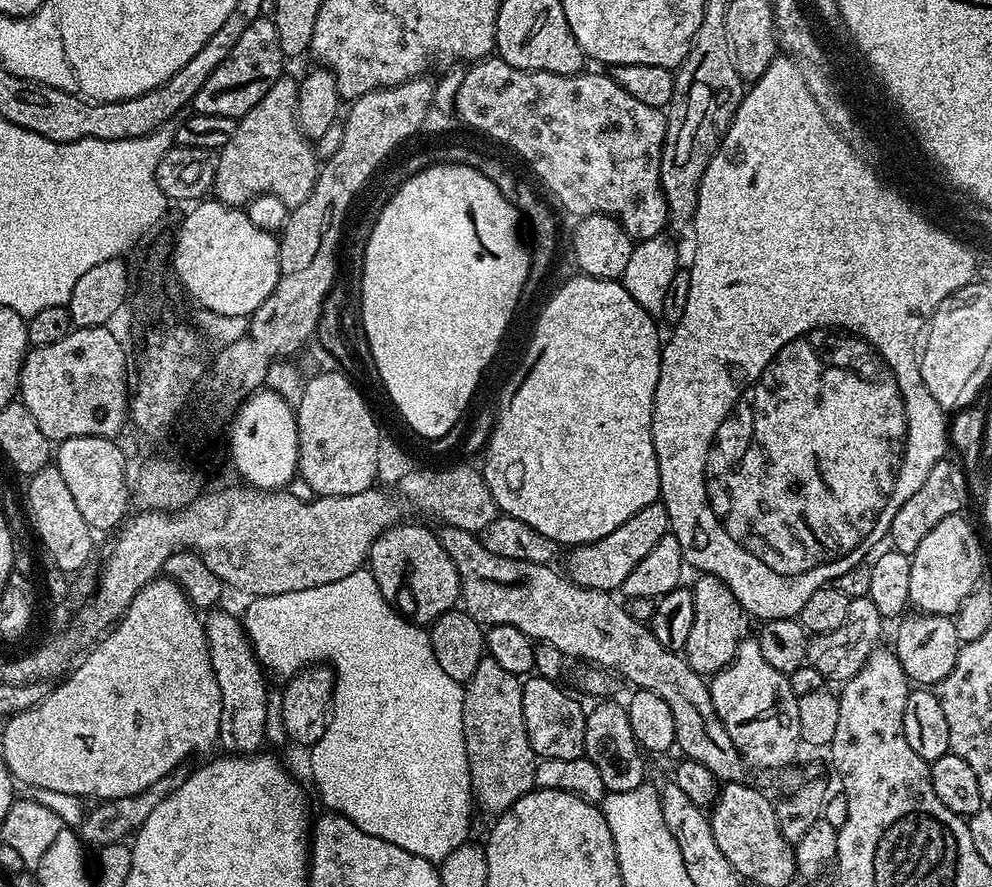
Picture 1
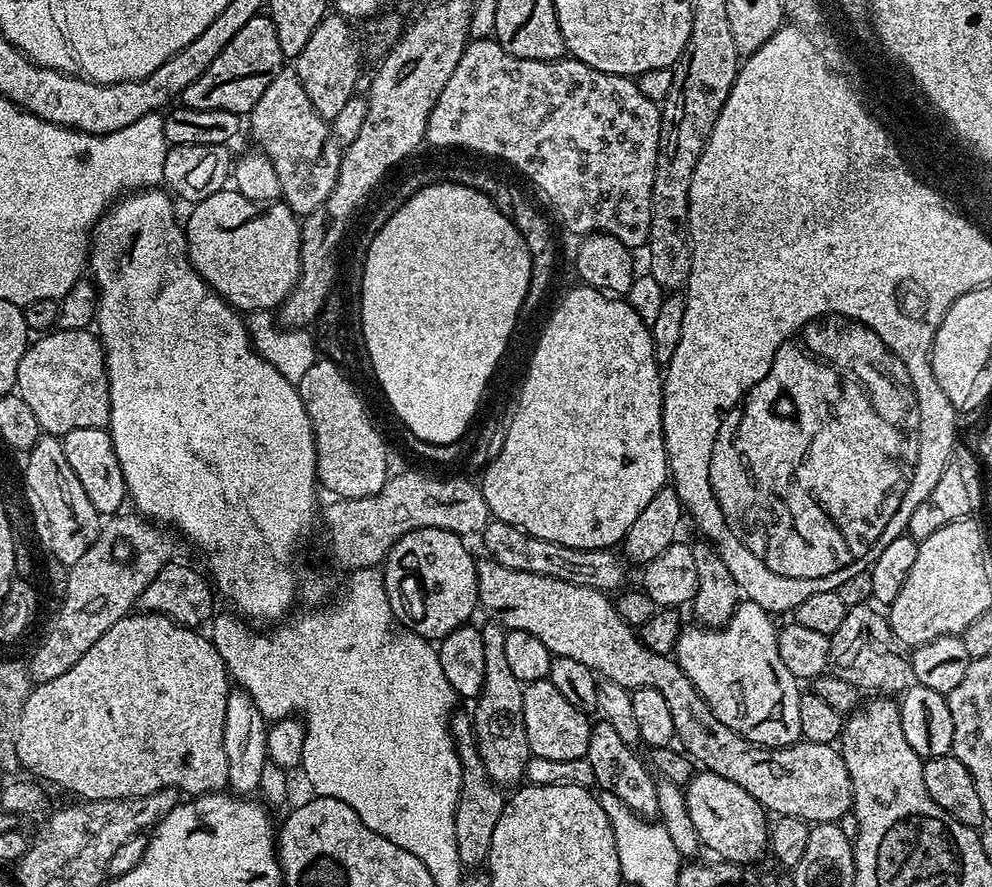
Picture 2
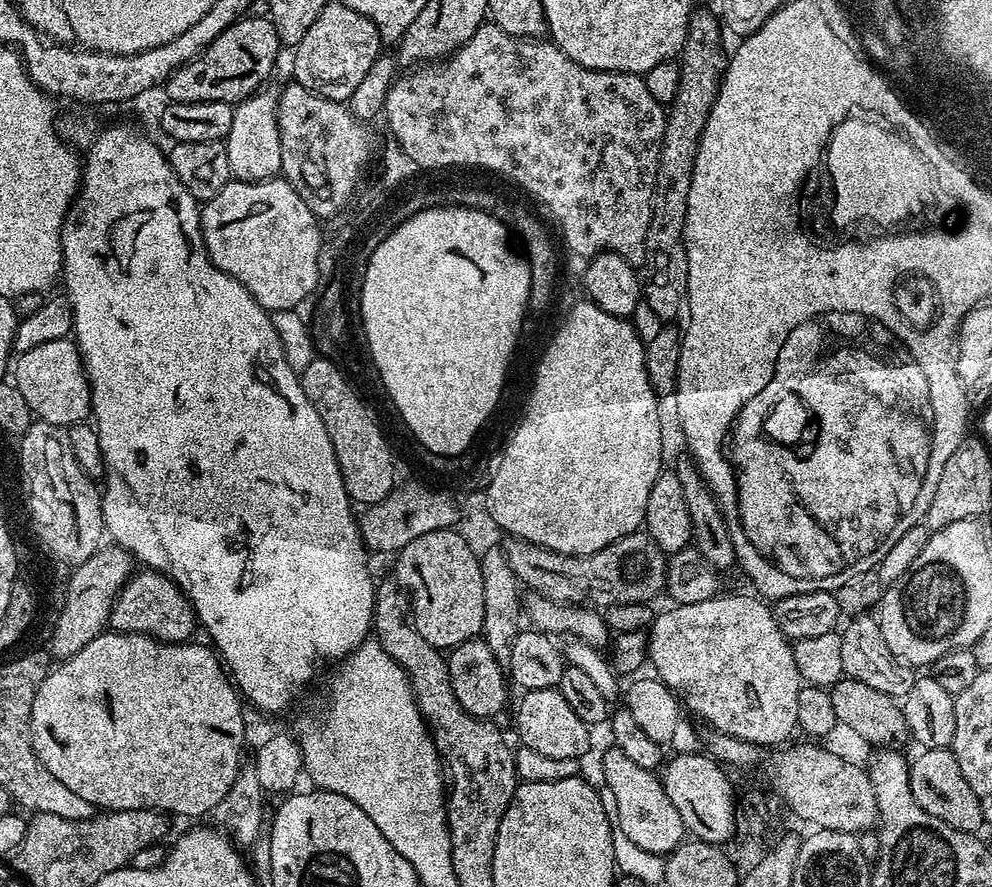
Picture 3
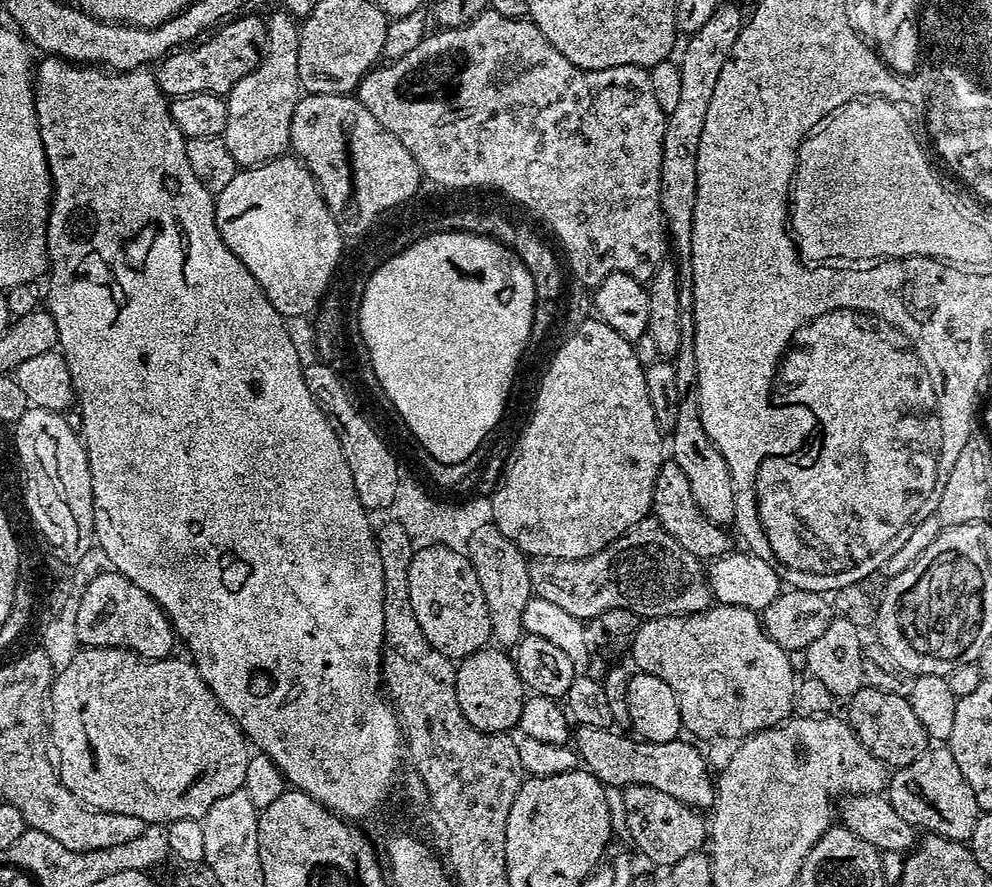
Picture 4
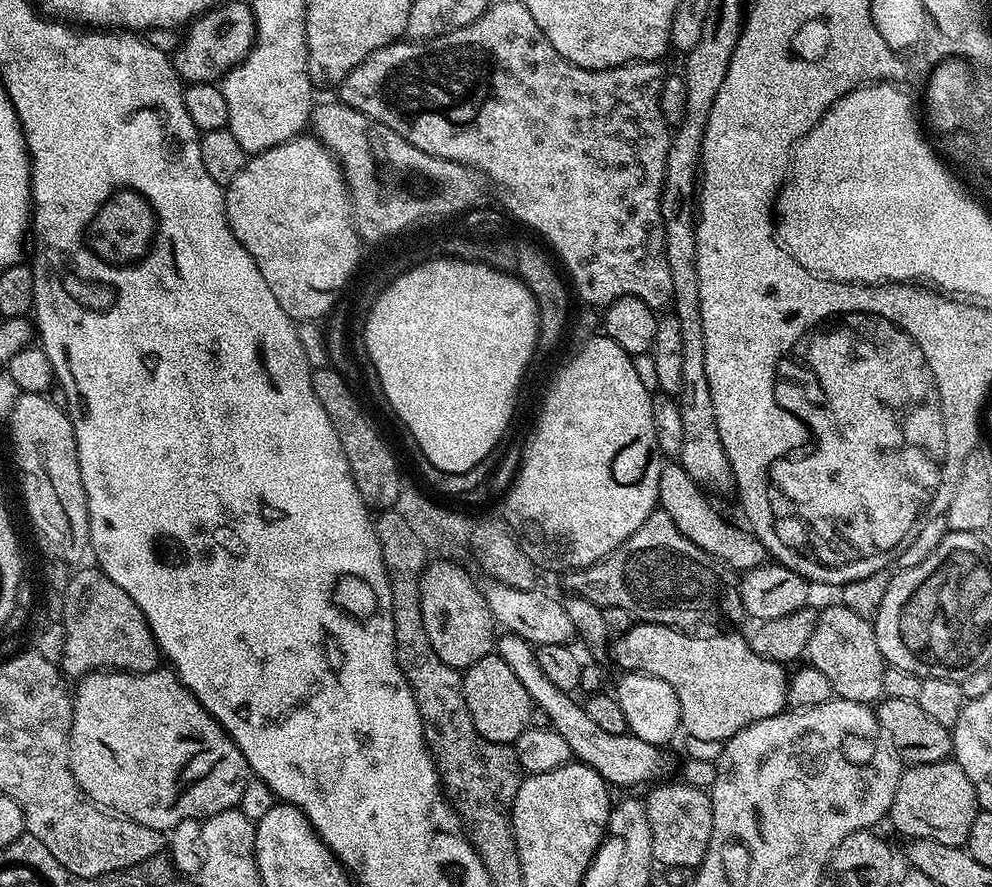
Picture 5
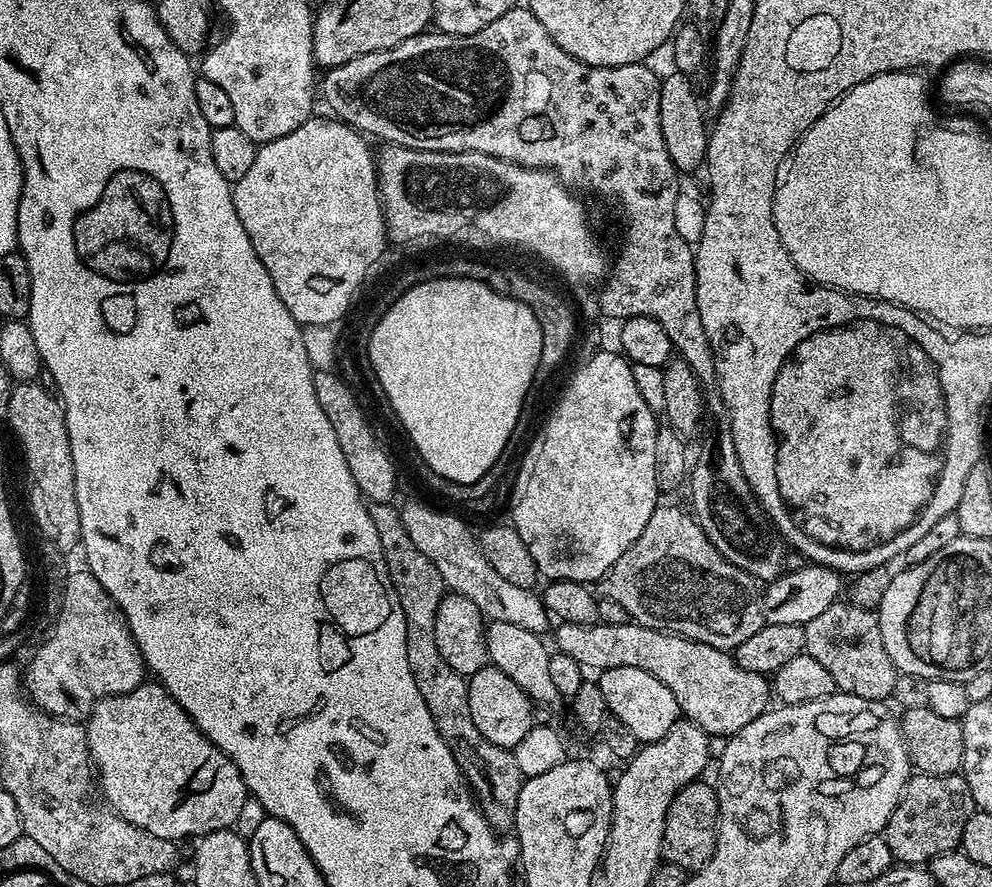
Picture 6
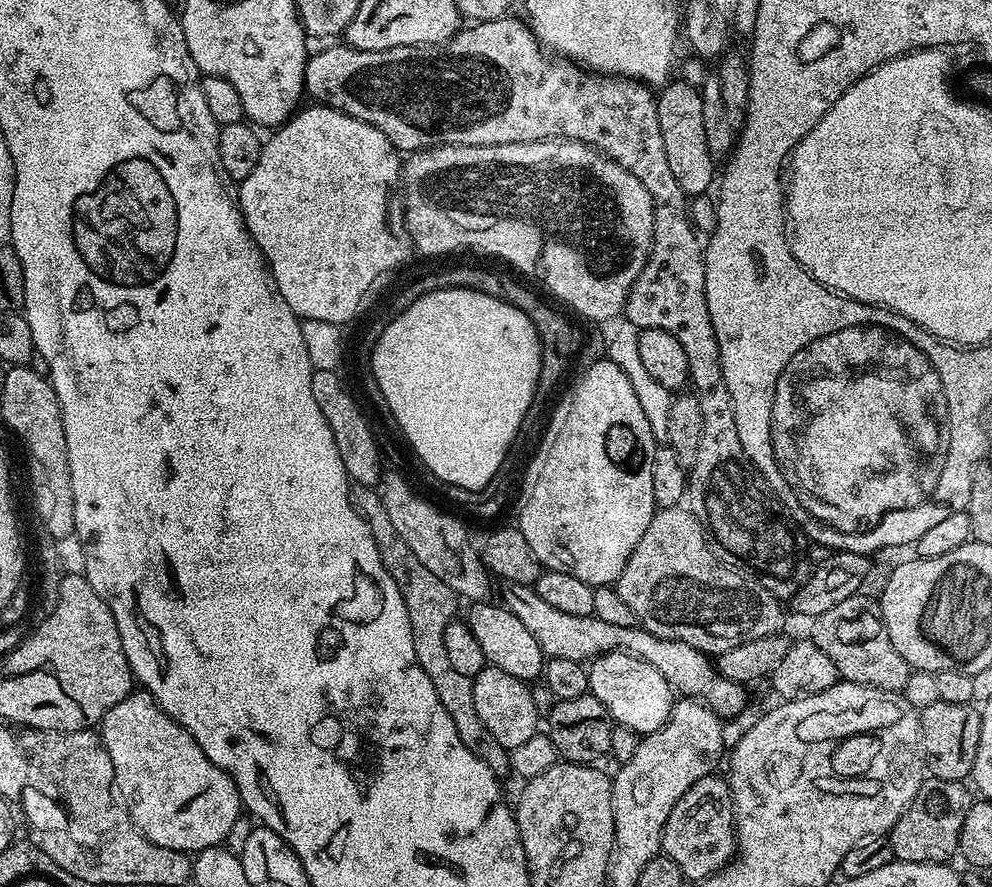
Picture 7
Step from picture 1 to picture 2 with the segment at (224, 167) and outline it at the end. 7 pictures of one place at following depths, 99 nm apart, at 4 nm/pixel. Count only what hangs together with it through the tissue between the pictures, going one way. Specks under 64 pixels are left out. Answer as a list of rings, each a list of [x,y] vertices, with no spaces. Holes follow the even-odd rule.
[[[295,67],[281,68],[274,82],[266,86],[262,98],[258,98],[252,107],[250,119],[253,138],[268,153],[278,174],[283,203],[300,218],[318,210],[318,206],[330,198],[330,190],[334,190],[336,185],[342,148],[332,136],[329,121],[322,119],[314,110],[310,98],[306,98],[306,90]]]

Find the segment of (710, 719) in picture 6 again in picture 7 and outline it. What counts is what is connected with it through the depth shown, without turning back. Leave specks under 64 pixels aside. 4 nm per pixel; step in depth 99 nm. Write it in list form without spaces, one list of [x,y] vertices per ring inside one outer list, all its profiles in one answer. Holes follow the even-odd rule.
[[[501,583],[498,596],[504,607],[509,608],[530,629],[530,634],[534,634],[545,657],[591,662],[607,652],[625,652],[650,662],[650,666],[654,666],[681,697],[703,700],[721,718],[736,716],[744,708],[745,685],[730,682],[716,671],[713,661],[705,653],[694,646],[686,646],[686,642],[658,638],[639,626],[612,626],[594,615],[562,614],[562,610],[554,610],[554,606],[538,598],[535,587],[526,584]]]

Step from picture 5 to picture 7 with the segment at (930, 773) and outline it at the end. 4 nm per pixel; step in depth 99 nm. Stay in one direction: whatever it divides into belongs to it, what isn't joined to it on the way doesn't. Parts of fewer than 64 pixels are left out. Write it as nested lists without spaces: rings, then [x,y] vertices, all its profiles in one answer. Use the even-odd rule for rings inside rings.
[[[925,779],[914,802],[910,802],[902,818],[898,818],[898,822],[886,837],[892,847],[893,857],[920,863],[951,861],[951,856],[955,857],[960,847],[962,822],[966,822],[966,814],[973,803],[974,796],[967,783],[959,780]]]

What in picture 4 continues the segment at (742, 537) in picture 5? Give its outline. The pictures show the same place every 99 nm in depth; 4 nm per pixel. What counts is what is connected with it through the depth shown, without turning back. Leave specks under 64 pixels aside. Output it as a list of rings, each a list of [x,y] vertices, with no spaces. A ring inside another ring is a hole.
[[[665,459],[658,470],[658,478],[654,482],[654,494],[652,495],[652,512],[661,526],[690,554],[694,554],[701,562],[711,562],[717,556],[725,556],[730,551],[728,544],[728,532],[719,528],[702,510],[698,510],[698,502],[694,502],[694,493],[690,490],[690,478],[672,459]]]

